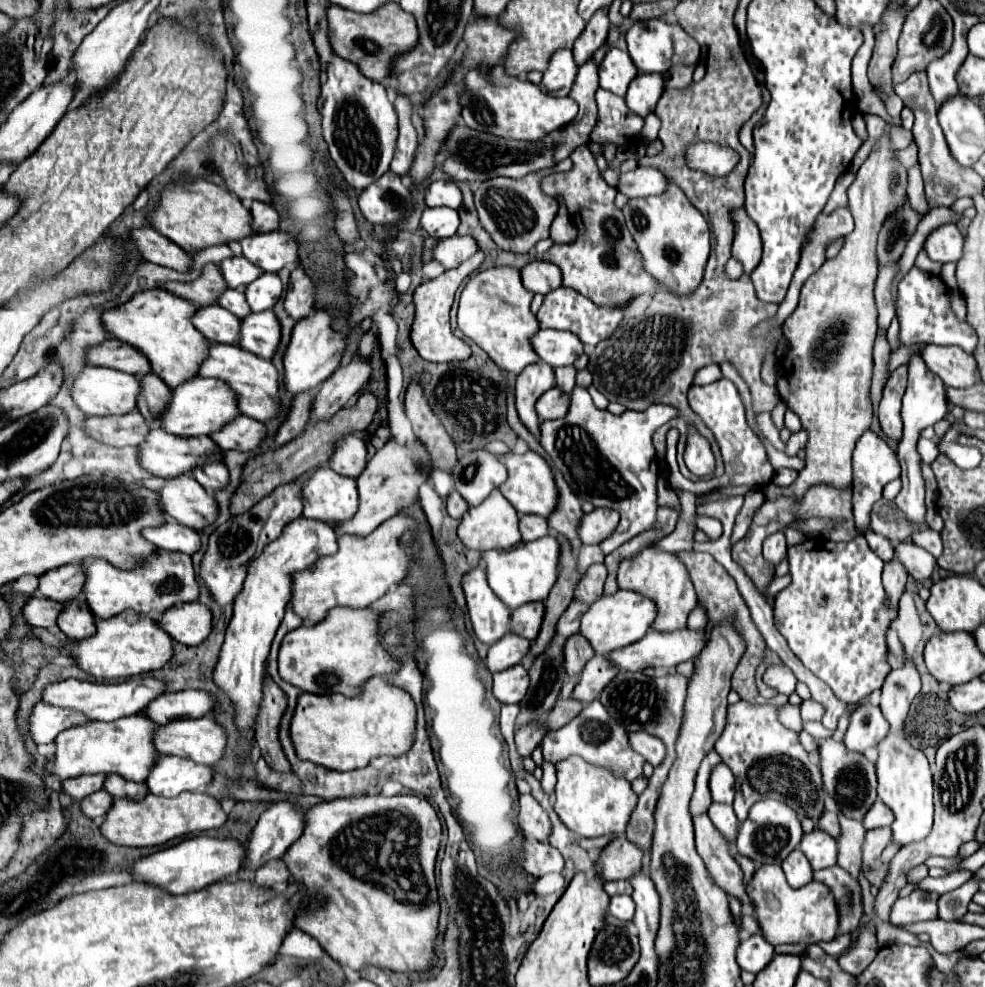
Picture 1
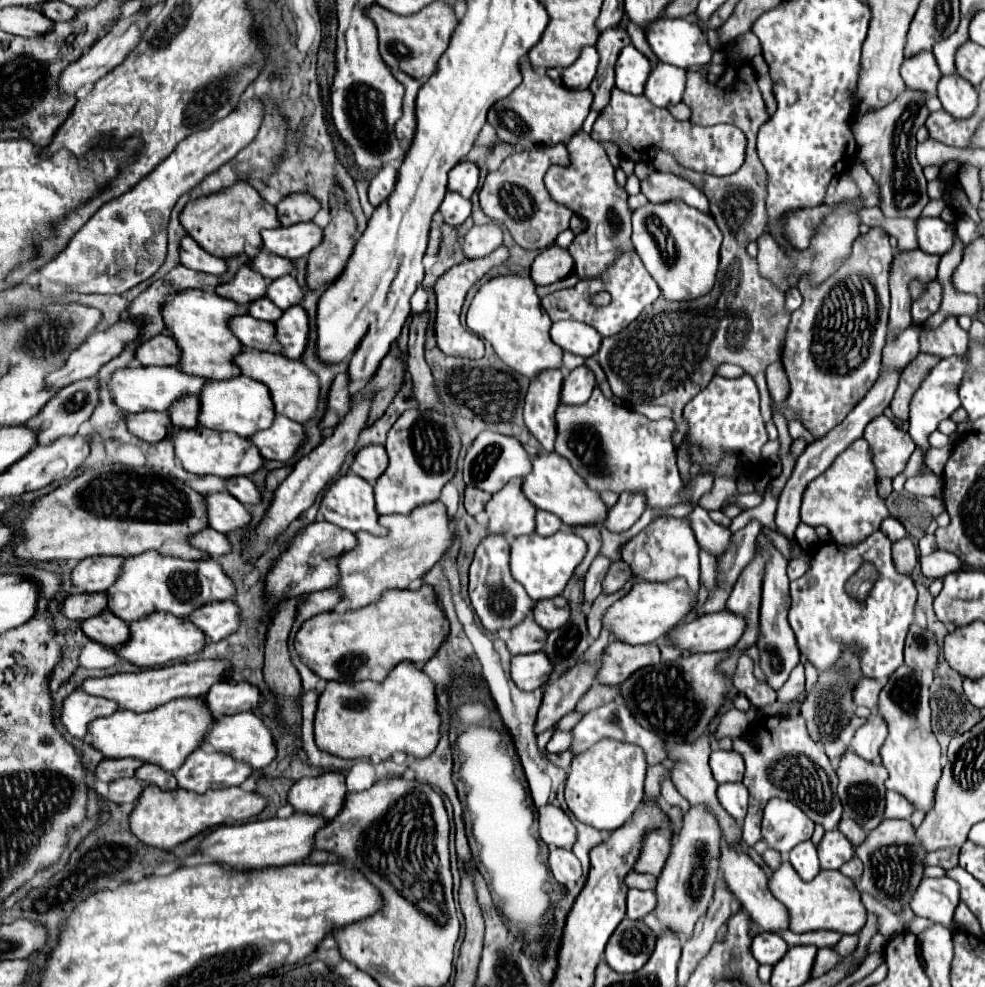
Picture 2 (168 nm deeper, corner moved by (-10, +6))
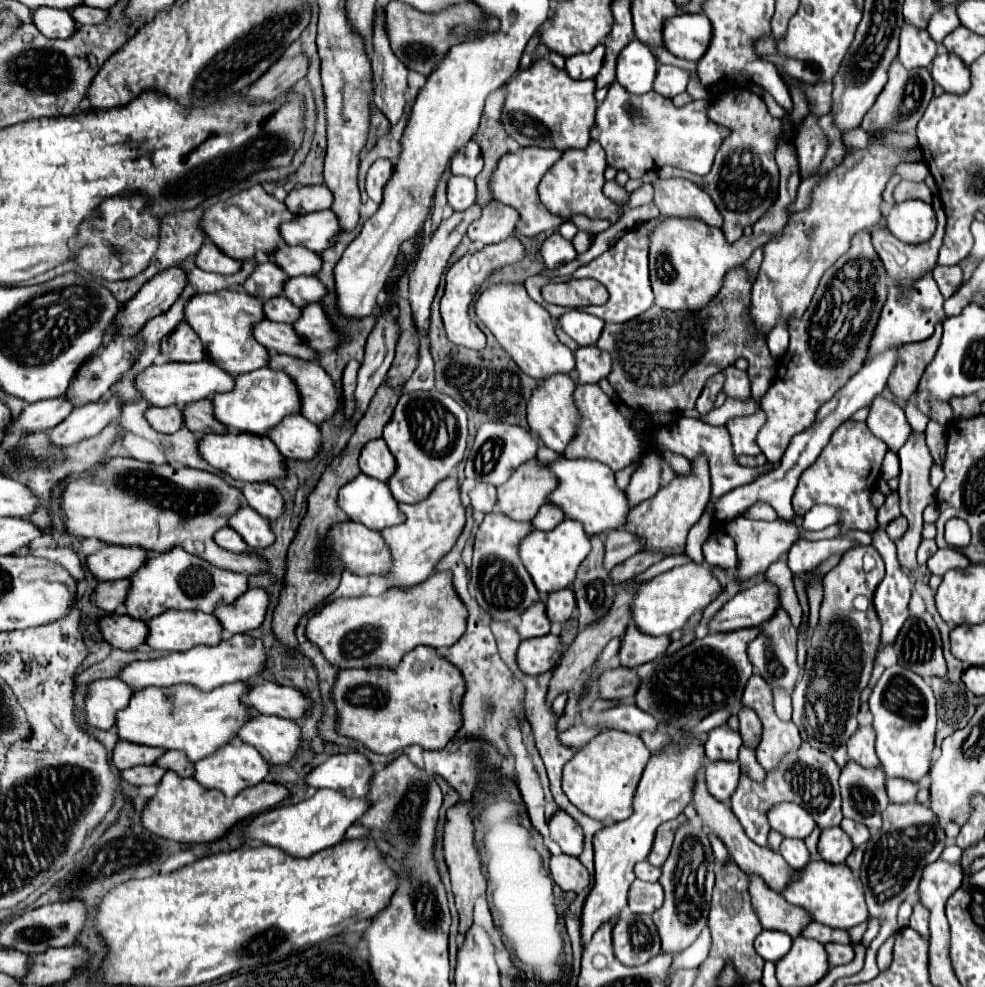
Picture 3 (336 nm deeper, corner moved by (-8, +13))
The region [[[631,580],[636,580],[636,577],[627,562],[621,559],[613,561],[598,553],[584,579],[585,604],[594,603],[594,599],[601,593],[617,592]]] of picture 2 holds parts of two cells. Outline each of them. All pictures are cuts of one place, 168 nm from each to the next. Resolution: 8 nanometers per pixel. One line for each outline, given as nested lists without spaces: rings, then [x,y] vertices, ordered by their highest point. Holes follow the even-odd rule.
[[[598,553],[598,556],[592,561],[584,579],[584,599],[586,605],[594,603],[594,599],[603,593],[602,581],[604,581],[612,561],[613,559],[607,558],[607,556],[601,553]]]
[[[621,559],[612,561],[608,573],[602,581],[603,593],[617,592],[631,580],[636,580],[636,577],[627,562],[623,562]]]

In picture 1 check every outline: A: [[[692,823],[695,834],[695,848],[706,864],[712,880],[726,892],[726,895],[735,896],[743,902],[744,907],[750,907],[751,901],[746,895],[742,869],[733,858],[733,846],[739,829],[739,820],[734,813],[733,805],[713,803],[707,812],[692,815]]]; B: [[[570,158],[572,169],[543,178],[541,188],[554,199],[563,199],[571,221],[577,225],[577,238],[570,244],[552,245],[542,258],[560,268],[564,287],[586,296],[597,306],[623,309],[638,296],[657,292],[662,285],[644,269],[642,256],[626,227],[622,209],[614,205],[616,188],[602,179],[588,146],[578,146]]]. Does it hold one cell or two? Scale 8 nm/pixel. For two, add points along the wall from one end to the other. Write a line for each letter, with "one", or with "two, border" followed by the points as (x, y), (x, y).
A: two, border (707, 812), (711, 824), (732, 847)
B: one

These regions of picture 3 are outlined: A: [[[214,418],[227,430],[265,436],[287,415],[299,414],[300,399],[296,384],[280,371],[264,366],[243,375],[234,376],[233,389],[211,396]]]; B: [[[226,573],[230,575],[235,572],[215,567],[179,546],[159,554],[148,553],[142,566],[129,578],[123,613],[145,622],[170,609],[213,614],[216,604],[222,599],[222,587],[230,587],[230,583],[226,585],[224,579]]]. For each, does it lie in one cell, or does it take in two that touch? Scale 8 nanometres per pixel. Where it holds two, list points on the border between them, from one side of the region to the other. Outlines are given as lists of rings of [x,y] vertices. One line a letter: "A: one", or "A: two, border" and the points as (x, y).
A: one
B: one

